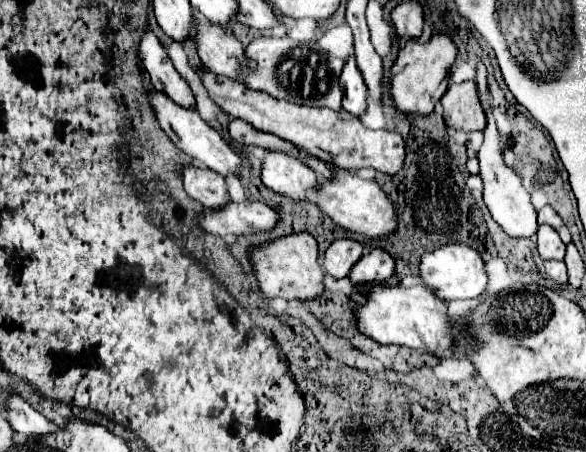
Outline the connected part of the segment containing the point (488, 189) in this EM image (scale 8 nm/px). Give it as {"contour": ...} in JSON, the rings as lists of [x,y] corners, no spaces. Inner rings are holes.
{"contour":[[[489,115],[487,127],[483,131],[485,139],[479,149],[479,177],[483,181],[483,201],[491,213],[491,217],[503,227],[503,231],[511,237],[531,237],[537,233],[537,213],[529,201],[529,193],[523,189],[521,181],[517,181],[517,173],[503,165],[501,147],[497,141],[497,127],[493,117]],[[517,189],[517,193],[513,193]]]}

